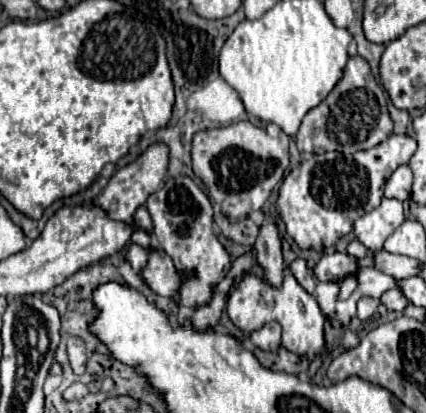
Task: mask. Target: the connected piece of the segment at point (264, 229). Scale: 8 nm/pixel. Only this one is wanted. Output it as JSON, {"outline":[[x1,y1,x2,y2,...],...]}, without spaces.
{"outline":[[264,212,264,222,260,226,260,234,254,242,256,260,264,268,264,278,272,286,280,286,284,278,284,262,282,262,282,238,272,214]]}

